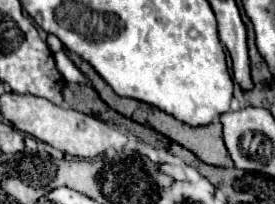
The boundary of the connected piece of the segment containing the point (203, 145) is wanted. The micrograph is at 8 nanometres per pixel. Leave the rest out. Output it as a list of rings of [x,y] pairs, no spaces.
[[[70,52],[70,58],[72,58],[74,64],[86,74],[86,78],[90,80],[90,84],[94,86],[94,90],[100,94],[100,98],[102,98],[110,108],[114,108],[116,112],[120,112],[122,116],[126,116],[126,118],[130,118],[130,120],[142,124],[142,126],[154,128],[156,132],[168,136],[168,138],[174,140],[176,144],[180,144],[180,146],[188,148],[190,152],[194,152],[194,154],[196,154],[202,162],[206,162],[206,164],[212,164],[212,166],[232,166],[232,158],[228,156],[228,150],[226,150],[224,140],[222,140],[222,124],[220,124],[220,122],[214,122],[214,124],[208,124],[208,126],[194,128],[194,126],[188,126],[188,124],[176,120],[174,116],[162,112],[162,110],[158,110],[158,108],[154,108],[154,106],[150,106],[150,104],[136,102],[136,100],[132,100],[132,98],[122,98],[122,96],[118,96],[118,94],[104,82],[104,78],[102,78],[102,76],[100,76],[100,74],[84,60],[84,58],[80,58],[78,54],[72,54],[72,52]]]

